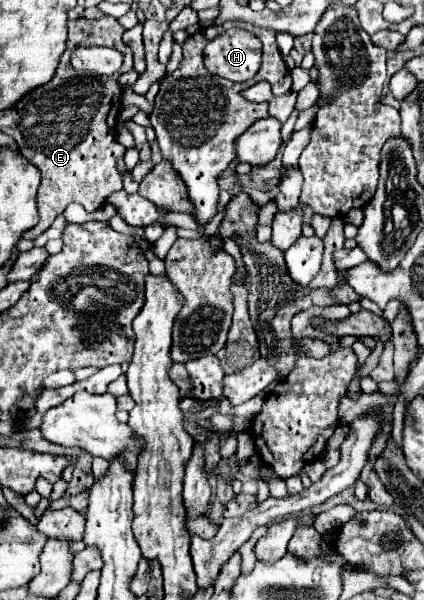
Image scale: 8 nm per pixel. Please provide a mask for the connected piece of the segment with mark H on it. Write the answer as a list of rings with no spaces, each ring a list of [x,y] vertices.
[[[229,29],[217,35],[203,49],[205,67],[233,83],[245,83],[261,67],[261,41],[245,29]]]

